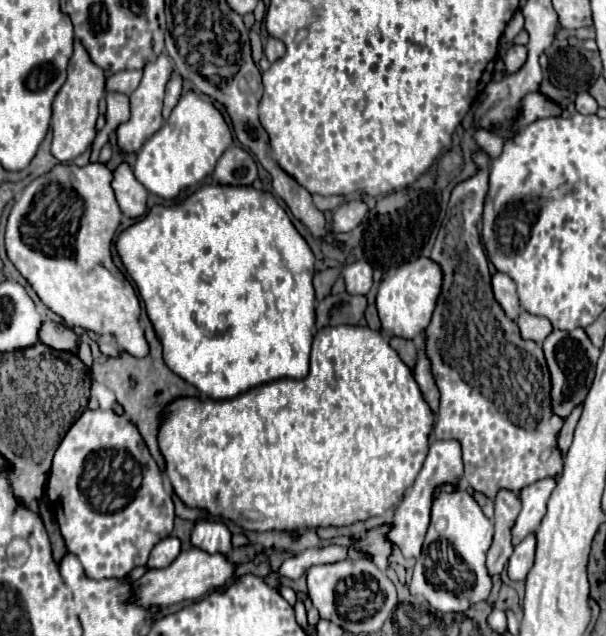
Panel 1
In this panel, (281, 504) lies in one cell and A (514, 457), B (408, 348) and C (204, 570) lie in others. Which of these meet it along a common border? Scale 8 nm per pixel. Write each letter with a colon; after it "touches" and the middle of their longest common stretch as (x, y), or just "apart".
A: touches (434, 425)
B: touches (399, 355)
C: apart

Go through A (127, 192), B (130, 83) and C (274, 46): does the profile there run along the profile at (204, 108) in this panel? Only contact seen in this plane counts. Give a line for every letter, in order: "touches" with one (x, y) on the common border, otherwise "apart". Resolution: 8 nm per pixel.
A: touches (139, 181)
B: apart
C: apart

